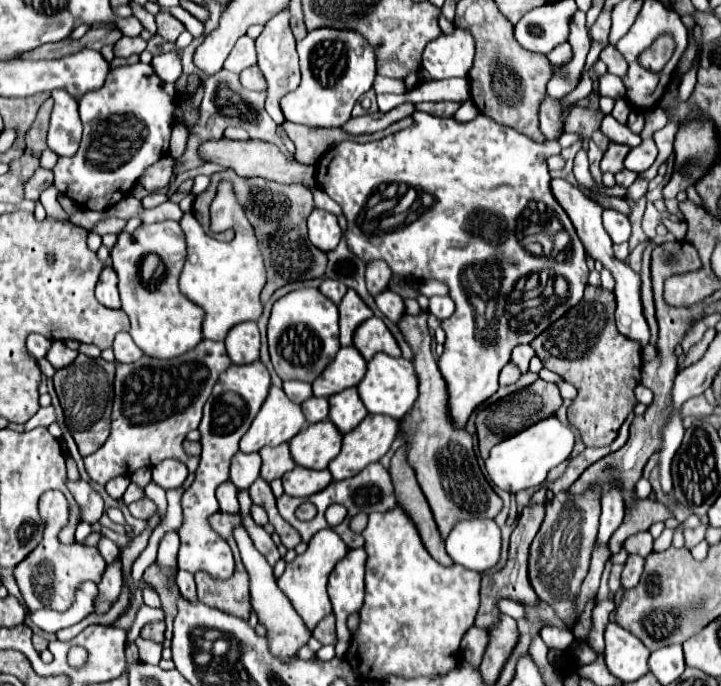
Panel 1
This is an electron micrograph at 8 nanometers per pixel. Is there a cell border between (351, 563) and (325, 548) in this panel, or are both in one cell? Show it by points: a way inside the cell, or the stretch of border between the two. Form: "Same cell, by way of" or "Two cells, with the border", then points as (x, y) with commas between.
Two cells, with the border (333, 614), (332, 603), (328, 594), (328, 578), (335, 565), (338, 565), (341, 559), (347, 555), (348, 550)

